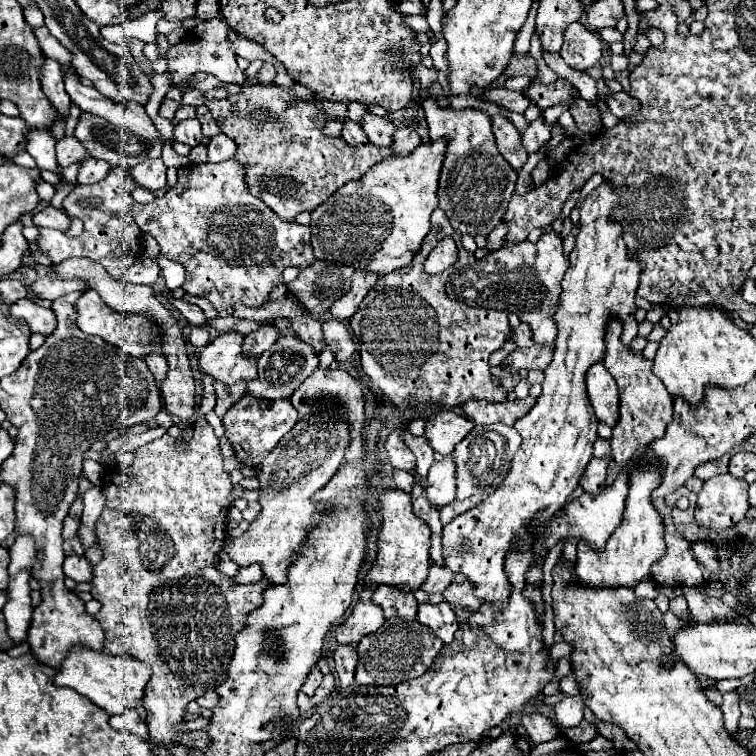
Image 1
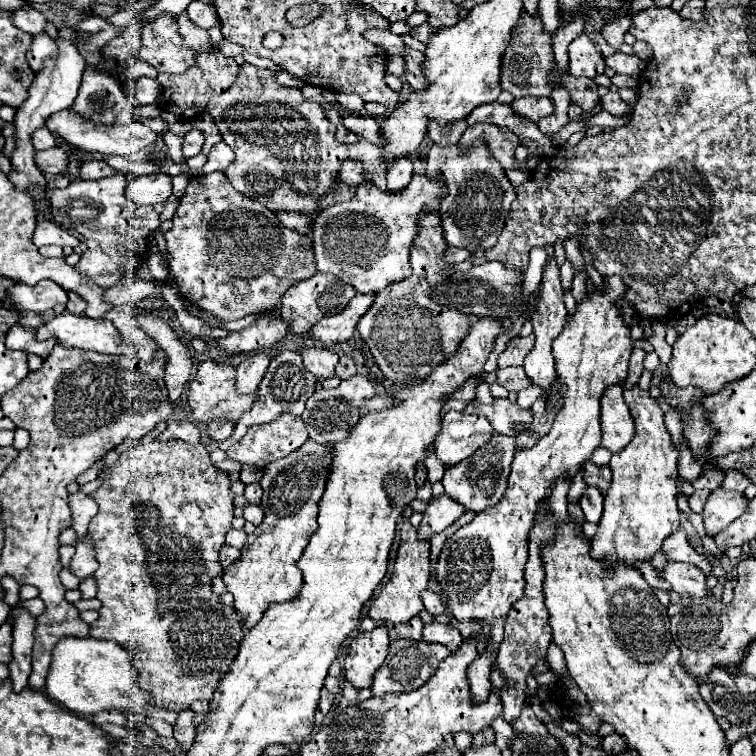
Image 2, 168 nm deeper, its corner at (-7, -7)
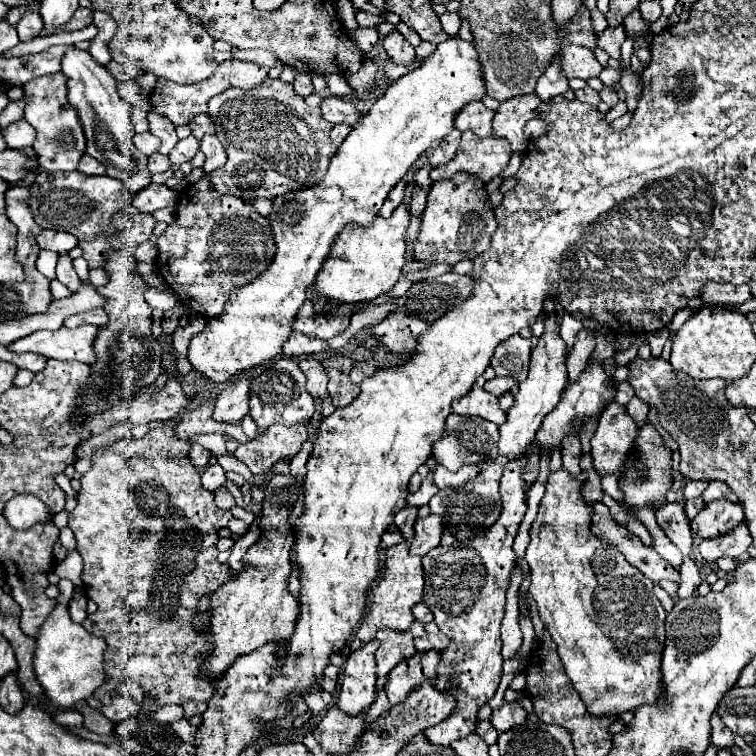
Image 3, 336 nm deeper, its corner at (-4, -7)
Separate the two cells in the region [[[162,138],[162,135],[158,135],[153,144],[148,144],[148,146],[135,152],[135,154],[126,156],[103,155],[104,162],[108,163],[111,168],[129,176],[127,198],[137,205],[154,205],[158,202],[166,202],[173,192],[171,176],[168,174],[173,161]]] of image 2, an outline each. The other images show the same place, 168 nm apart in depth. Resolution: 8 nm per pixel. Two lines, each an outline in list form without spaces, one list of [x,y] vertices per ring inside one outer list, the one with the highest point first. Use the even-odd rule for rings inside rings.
[[[158,135],[153,144],[148,144],[135,154],[126,156],[103,155],[104,162],[129,178],[143,174],[166,174],[171,169],[173,161],[162,138],[162,135]]]
[[[166,173],[143,174],[130,178],[127,198],[137,205],[166,202],[172,194],[171,176]]]

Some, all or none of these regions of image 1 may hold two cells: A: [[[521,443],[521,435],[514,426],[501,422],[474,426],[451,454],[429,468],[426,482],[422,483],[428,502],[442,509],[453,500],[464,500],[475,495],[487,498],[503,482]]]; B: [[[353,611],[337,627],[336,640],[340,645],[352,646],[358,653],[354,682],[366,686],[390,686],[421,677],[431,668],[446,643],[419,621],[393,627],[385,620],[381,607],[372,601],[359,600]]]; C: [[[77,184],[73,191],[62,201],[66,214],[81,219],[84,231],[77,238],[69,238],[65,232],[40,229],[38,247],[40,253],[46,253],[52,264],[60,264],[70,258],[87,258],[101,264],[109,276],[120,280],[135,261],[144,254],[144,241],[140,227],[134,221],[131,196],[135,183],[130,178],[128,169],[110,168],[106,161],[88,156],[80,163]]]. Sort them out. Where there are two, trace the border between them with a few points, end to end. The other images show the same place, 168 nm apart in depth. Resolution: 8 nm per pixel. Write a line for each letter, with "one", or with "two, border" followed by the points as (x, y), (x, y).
A: two, border (450, 454), (454, 463), (453, 478), (455, 481), (456, 499)
B: two, border (386, 621), (367, 634), (355, 649)
C: two, border (109, 167), (101, 180), (90, 184), (79, 184)

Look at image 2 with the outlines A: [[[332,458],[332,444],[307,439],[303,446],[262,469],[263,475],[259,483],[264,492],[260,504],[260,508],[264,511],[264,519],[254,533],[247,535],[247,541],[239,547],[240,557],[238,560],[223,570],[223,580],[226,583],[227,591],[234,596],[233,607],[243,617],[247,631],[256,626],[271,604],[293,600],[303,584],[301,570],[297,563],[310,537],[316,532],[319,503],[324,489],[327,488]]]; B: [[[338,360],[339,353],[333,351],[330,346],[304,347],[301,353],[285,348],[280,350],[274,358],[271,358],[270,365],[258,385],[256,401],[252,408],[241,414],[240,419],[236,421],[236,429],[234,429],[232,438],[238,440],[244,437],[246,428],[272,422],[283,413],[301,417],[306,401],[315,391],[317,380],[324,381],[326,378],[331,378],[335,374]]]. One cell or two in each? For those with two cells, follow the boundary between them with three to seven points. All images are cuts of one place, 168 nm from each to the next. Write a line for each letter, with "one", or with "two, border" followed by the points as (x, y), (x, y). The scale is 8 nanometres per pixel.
A: one
B: two, border (301, 353), (304, 366), (317, 379)

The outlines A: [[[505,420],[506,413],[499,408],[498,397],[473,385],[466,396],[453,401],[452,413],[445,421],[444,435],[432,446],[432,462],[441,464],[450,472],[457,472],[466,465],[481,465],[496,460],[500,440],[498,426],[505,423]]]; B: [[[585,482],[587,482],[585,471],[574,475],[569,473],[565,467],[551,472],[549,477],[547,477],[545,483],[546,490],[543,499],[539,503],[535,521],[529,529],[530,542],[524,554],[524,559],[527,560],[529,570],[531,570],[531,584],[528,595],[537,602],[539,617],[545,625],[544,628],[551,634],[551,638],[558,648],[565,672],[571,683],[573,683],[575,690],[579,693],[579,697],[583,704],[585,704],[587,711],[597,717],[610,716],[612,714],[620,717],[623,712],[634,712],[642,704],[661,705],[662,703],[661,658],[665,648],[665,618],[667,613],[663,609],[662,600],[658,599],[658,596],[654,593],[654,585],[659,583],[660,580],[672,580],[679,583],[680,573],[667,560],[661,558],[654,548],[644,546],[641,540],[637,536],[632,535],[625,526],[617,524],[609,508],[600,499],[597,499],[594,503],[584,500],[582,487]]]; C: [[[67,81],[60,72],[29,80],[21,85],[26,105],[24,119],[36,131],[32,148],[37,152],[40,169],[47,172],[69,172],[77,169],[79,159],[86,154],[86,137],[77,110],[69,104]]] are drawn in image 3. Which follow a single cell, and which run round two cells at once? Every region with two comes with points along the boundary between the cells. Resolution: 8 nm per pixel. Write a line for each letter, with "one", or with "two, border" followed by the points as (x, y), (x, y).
A: two, border (452, 413), (477, 416), (492, 421), (497, 426)
B: two, border (593, 503), (591, 529), (602, 539), (611, 543), (633, 566), (637, 567), (655, 583)
C: one

